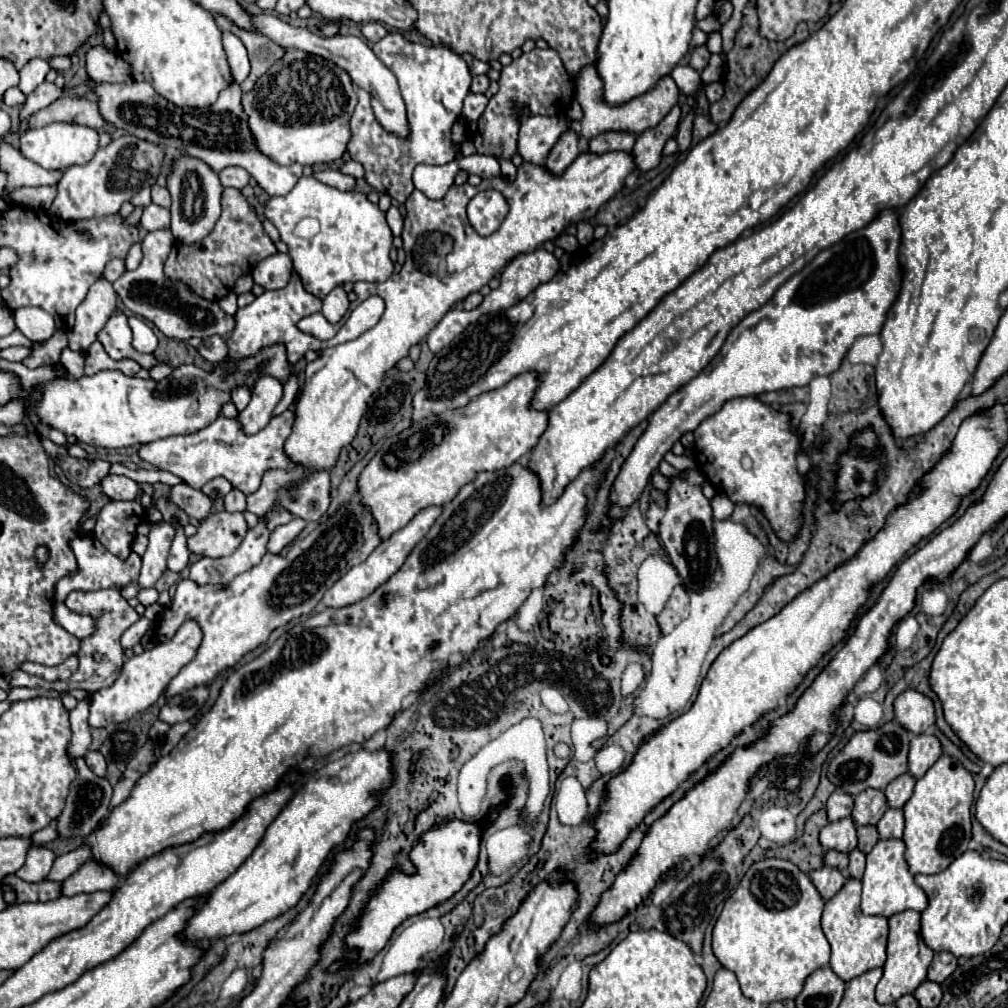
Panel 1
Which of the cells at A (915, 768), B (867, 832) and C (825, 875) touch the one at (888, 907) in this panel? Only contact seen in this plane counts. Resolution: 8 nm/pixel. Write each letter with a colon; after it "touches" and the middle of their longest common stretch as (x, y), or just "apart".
A: apart
B: touches (872, 848)
C: apart

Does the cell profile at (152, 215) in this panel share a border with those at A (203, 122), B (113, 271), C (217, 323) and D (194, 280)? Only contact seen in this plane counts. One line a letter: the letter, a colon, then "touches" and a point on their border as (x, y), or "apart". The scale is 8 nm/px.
A: apart
B: apart
C: touches (158, 228)
D: apart

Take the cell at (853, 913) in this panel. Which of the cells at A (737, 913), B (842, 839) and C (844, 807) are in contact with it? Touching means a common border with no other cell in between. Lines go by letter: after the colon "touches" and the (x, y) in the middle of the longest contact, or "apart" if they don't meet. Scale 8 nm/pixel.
A: touches (824, 934)
B: apart
C: apart

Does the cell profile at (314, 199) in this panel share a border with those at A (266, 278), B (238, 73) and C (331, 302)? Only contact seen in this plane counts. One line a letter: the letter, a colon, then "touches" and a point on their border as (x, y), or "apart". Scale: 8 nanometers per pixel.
A: touches (291, 262)
B: apart
C: touches (330, 290)

